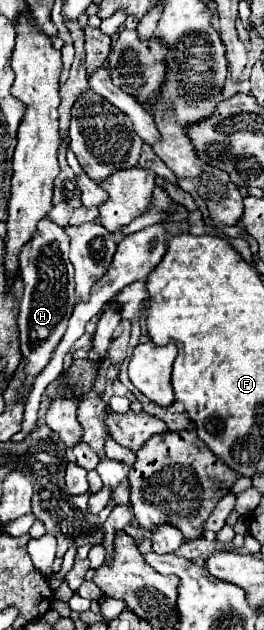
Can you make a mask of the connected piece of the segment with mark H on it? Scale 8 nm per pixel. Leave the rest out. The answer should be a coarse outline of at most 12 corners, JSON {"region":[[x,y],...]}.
{"region":[[47,218],[19,254],[29,392],[77,302],[69,240]]}

